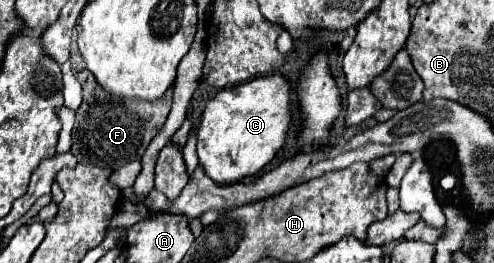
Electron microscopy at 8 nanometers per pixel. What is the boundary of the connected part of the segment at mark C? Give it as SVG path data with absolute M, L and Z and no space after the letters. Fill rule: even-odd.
M272 74L220 90L204 108L198 128L198 158L216 184L232 184L260 172L284 146L290 122L290 84Z

